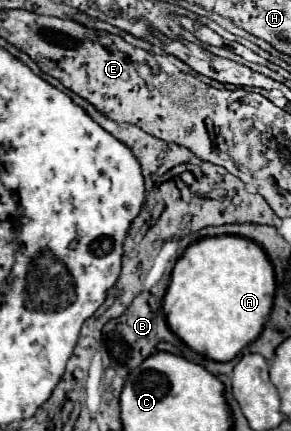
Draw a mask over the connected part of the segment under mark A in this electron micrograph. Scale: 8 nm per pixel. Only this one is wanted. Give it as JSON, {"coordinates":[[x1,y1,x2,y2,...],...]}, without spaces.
{"coordinates":[[216,236,216,238,202,238,186,248,182,258,176,262,168,292,164,296,164,314,168,320,170,330,188,344,198,354,214,362,230,362,234,360,240,350,252,344,270,314,272,300,274,300,274,270,266,256,266,252,252,240,242,236]]}

